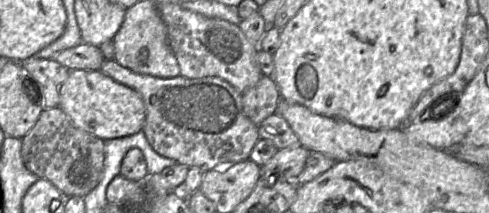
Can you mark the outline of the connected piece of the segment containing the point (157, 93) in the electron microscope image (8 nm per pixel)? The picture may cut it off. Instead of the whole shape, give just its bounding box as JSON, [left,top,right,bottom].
[100,60,260,172]

